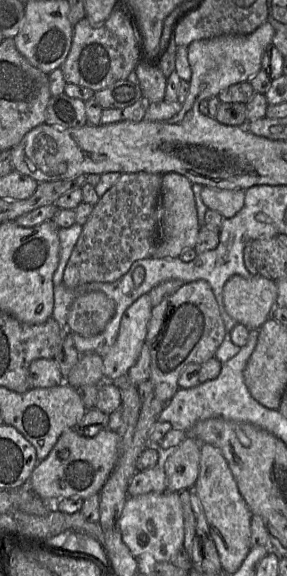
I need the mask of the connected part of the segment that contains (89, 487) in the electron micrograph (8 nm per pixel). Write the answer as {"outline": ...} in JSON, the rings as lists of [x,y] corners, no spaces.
{"outline":[[[71,428],[63,432],[49,455],[34,467],[28,485],[41,499],[54,503],[62,498],[78,496],[86,499],[100,490],[119,457],[119,435],[107,428],[89,437]]]}

